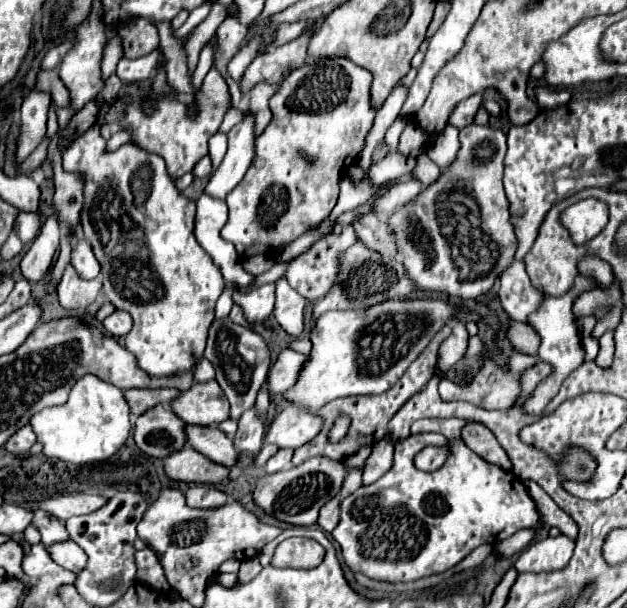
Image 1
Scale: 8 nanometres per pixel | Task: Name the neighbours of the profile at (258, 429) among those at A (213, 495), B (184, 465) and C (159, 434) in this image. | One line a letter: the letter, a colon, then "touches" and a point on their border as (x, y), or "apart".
A: apart
B: apart
C: apart

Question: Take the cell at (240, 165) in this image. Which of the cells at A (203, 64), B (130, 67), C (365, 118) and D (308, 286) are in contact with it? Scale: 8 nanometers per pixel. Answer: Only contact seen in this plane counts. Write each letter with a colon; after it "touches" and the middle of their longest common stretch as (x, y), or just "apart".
A: apart
B: apart
C: touches (246, 170)
D: apart

